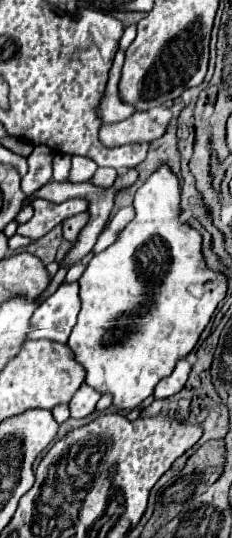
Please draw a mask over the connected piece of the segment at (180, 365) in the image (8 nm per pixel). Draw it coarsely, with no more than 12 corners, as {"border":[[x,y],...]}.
{"border":[[180,359],[154,387],[154,399],[178,393],[186,383],[190,359]]}

